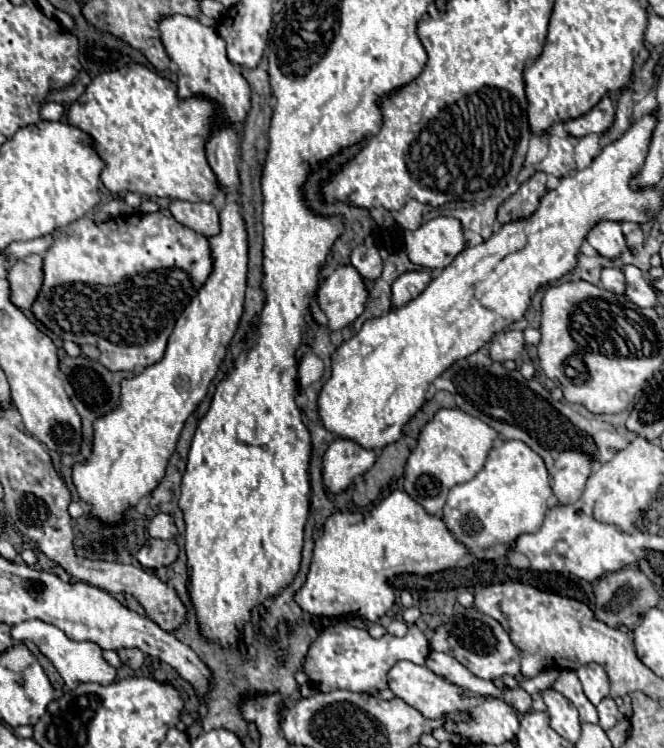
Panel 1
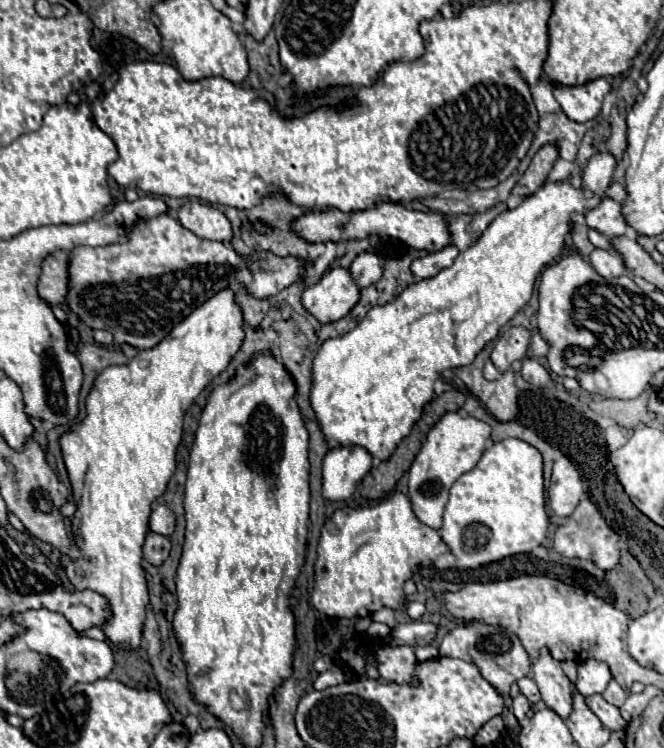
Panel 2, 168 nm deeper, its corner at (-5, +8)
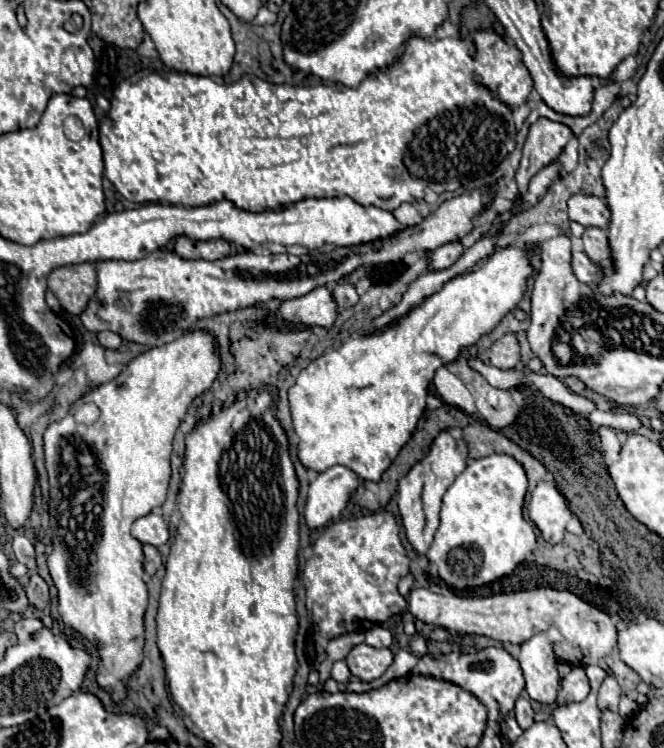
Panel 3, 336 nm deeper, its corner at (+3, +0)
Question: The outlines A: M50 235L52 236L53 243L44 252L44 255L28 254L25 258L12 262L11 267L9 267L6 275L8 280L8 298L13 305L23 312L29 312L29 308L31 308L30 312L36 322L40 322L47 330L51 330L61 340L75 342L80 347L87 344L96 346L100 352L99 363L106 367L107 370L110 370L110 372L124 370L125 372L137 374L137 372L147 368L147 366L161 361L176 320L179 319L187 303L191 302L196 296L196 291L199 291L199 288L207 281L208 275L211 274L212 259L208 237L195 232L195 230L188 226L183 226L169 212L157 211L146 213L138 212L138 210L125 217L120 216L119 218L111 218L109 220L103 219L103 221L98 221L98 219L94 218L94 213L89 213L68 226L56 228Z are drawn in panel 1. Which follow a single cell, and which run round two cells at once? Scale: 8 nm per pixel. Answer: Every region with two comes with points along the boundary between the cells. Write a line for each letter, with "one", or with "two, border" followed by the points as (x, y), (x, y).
A: two, border (42, 255), (41, 284), (38, 294), (30, 305), (31, 307)

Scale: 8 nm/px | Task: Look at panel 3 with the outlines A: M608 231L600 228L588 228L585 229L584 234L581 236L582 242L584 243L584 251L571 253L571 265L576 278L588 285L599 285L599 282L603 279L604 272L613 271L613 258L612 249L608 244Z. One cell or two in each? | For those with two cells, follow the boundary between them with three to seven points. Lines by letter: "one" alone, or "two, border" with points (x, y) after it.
A: two, border (584, 250), (593, 261), (604, 271)

